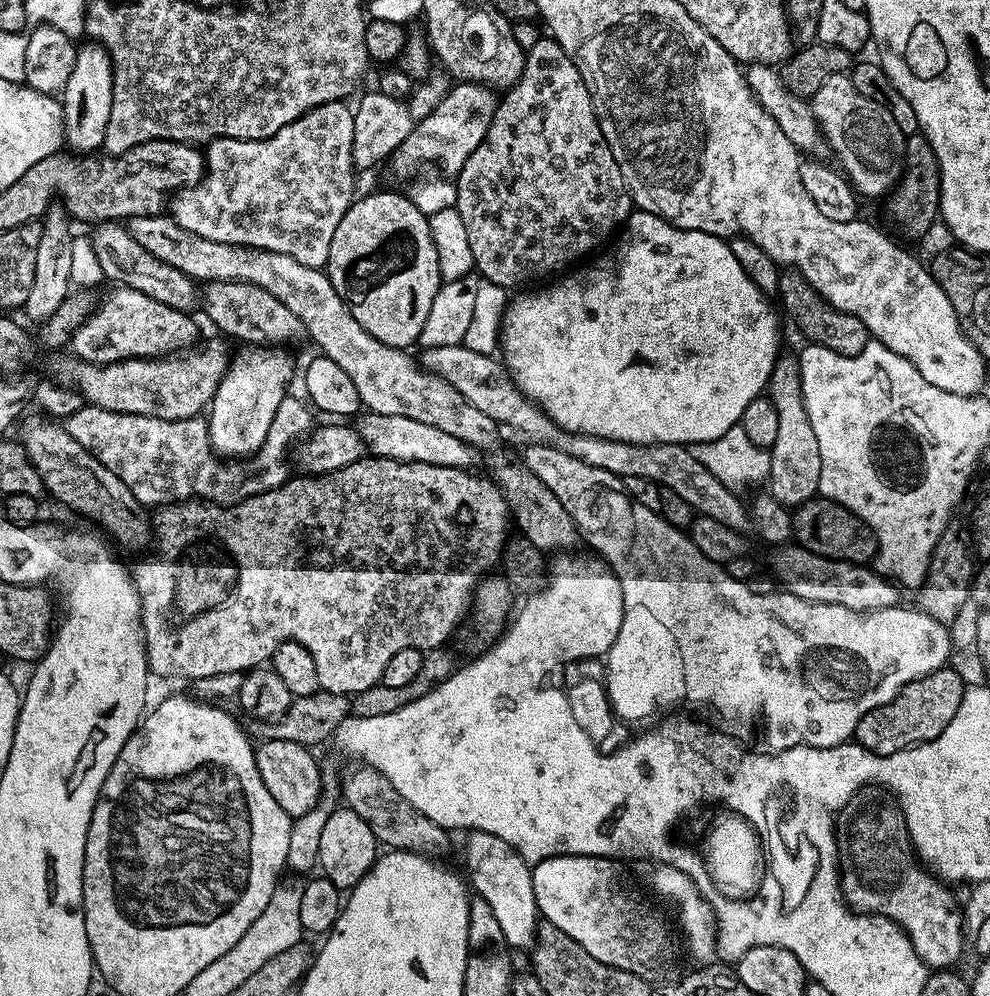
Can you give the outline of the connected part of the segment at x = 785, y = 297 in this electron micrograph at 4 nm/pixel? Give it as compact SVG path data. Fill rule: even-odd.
M781 271L779 296L781 304L779 307L782 312L782 307L784 307L783 315L785 317L788 315L796 323L797 330L805 336L803 339L807 343L826 346L826 350L834 350L834 354L843 356L862 354L862 350L866 350L870 339L866 326L862 326L862 322L858 318L854 318L854 314L846 314L842 310L830 306L830 302L826 302L826 298L822 298L822 294L818 294L818 290L814 290L814 286L810 286L810 282L806 282L806 278L802 278L800 272Z

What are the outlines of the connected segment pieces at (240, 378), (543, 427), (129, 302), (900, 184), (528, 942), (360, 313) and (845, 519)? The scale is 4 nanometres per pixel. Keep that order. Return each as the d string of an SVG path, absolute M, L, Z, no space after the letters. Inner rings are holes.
M244 346L241 352L231 357L228 373L212 399L210 411L207 413L208 433L212 439L212 451L221 458L227 456L248 456L259 453L260 447L266 441L266 432L270 422L274 422L274 414L278 406L286 399L284 387L292 380L292 360L285 349L280 346Z
M465 344L452 346L438 346L425 348L422 352L422 363L430 372L436 373L438 378L450 382L470 406L482 410L489 418L494 418L497 425L505 429L513 428L529 441L537 444L547 444L553 448L561 448L566 454L578 458L578 462L586 462L586 466L598 466L598 470L610 470L610 474L621 478L646 478L661 488L674 490L674 494L686 498L690 502L693 513L709 516L722 526L730 526L737 530L749 527L750 512L739 500L737 493L728 488L698 458L694 458L691 447L682 444L631 444L607 440L597 436L583 436L577 432L564 432L540 406L521 394L518 386L508 375L508 369L495 355L474 354ZM505 424L505 425L504 425Z
M121 286L112 289L113 292L101 304L99 301L92 315L87 316L70 337L70 348L76 359L85 360L88 364L154 360L171 356L173 352L183 352L201 339L200 328L191 320L189 313L171 309L138 290Z
M912 134L905 139L902 164L906 171L886 197L888 216L902 235L920 240L931 230L932 223L937 223L940 215L940 167L930 142L923 134Z
M469 831L467 835L468 841L464 844L464 864L468 867L466 880L471 891L482 897L490 906L494 918L498 918L498 926L502 926L502 934L506 934L509 949L531 949L536 942L536 925L541 919L534 898L532 868L509 844L502 842L502 838L474 831Z
M372 192L361 200L360 197L353 199L346 214L342 214L342 222L338 222L338 230L334 230L334 238L330 238L326 271L358 326L378 338L378 342L405 350L419 341L430 306L442 285L438 250L434 250L434 238L430 238L428 217L411 198L400 192Z
M813 498L792 512L792 534L799 547L831 560L867 565L876 559L876 535L858 514L833 500Z

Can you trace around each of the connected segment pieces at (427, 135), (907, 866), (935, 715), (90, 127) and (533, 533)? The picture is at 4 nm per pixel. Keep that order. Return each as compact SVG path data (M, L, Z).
M453 83L433 112L415 122L413 132L394 153L394 161L400 168L433 164L441 177L459 176L462 166L466 166L466 158L470 158L470 154L478 150L482 138L486 138L486 130L490 130L497 103L497 93L486 84Z
M864 790L853 799L851 804L848 804L839 813L840 825L837 823L834 828L834 844L838 849L838 867L840 869L840 891L844 893L844 902L852 909L853 912L867 912L872 918L885 918L892 921L895 927L899 928L903 935L910 938L914 950L918 954L918 958L922 958L922 962L928 965L932 970L949 969L952 963L960 956L960 951L964 948L964 932L966 933L966 921L962 915L961 909L956 908L956 900L952 897L952 892L947 883L941 880L937 873L929 870L922 863L919 856L916 854L916 847L912 844L912 839L908 836L908 827L906 826L906 818L900 813L899 807L891 799L883 800L879 796L881 793L876 790Z
M952 666L939 668L928 676L910 682L893 700L870 710L868 716L860 719L856 727L855 743L879 756L889 756L901 752L903 748L925 744L938 738L938 734L942 734L942 730L950 726L954 714L958 714L965 687L966 681L952 669Z
M95 42L81 43L76 49L74 70L62 93L64 105L64 138L72 150L96 150L104 143L106 122L110 122L112 101L112 59L108 52Z
M523 462L498 465L494 479L506 498L515 525L517 522L520 526L519 531L526 538L530 538L530 542L534 542L534 546L538 546L540 552L560 554L581 543L574 518L570 518L566 506L558 502L554 490L550 490L550 486L546 486L546 482L542 482L542 478L533 474Z

